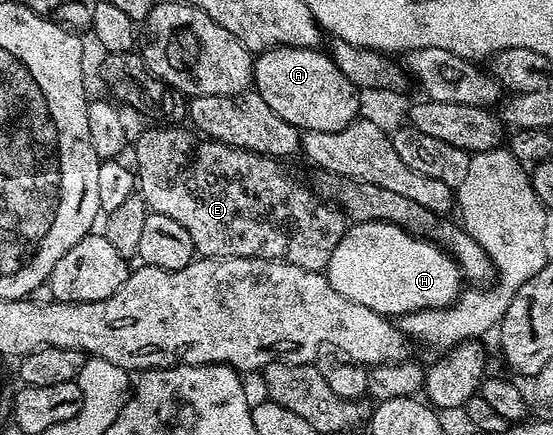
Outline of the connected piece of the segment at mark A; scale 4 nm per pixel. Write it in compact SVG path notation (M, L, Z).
M273 48L257 53L252 88L284 122L292 122L302 132L344 130L344 126L359 119L359 89L318 48Z

